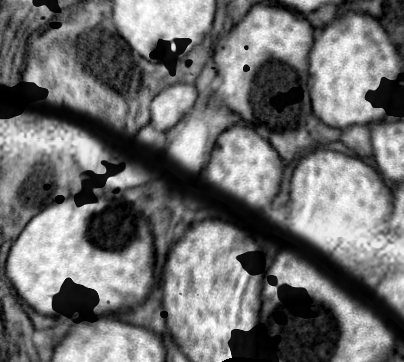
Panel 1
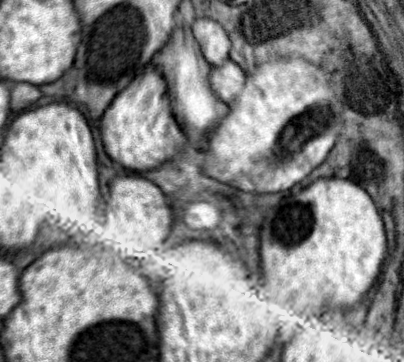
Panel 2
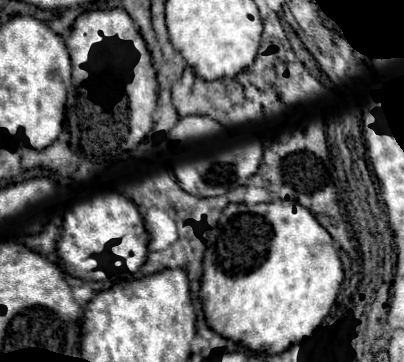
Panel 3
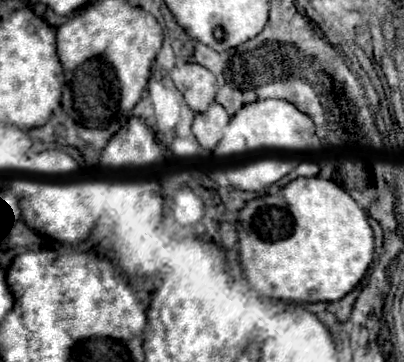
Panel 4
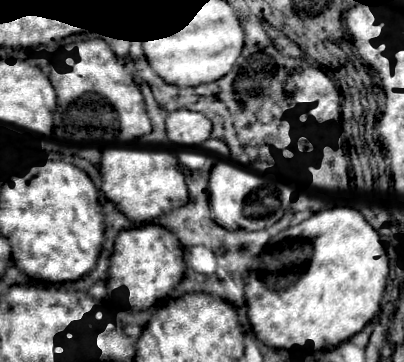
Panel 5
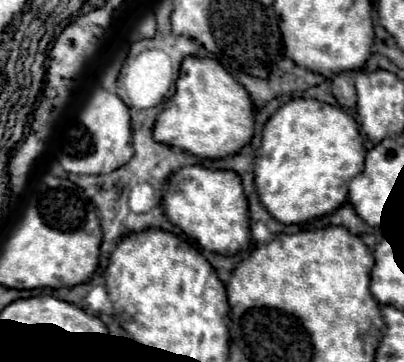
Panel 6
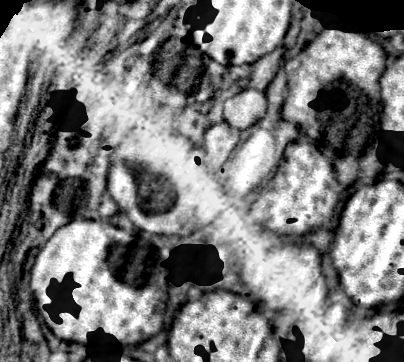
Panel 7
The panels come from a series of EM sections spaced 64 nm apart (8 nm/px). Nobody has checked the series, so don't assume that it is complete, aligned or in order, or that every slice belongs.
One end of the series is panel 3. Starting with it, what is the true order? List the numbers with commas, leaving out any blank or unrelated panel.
3, 5, 6, 7, 1, 2, 4

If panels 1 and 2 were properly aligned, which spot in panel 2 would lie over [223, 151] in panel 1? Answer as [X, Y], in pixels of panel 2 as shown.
[158, 103]

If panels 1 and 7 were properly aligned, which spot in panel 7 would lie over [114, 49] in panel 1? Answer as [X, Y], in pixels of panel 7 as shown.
[184, 56]

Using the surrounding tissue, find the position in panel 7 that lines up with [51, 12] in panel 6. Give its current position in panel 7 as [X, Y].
[97, 46]

